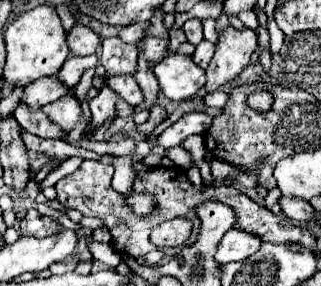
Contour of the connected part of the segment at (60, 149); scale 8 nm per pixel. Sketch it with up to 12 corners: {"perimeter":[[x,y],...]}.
{"perimeter":[[23,131],[25,147],[47,157],[101,159],[59,139],[41,139]]}

